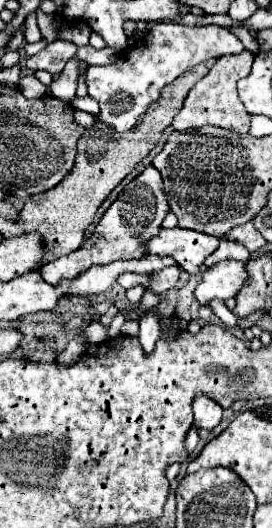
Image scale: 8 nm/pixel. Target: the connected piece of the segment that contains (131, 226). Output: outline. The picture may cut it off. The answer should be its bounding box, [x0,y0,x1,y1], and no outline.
[65,165,169,269]

